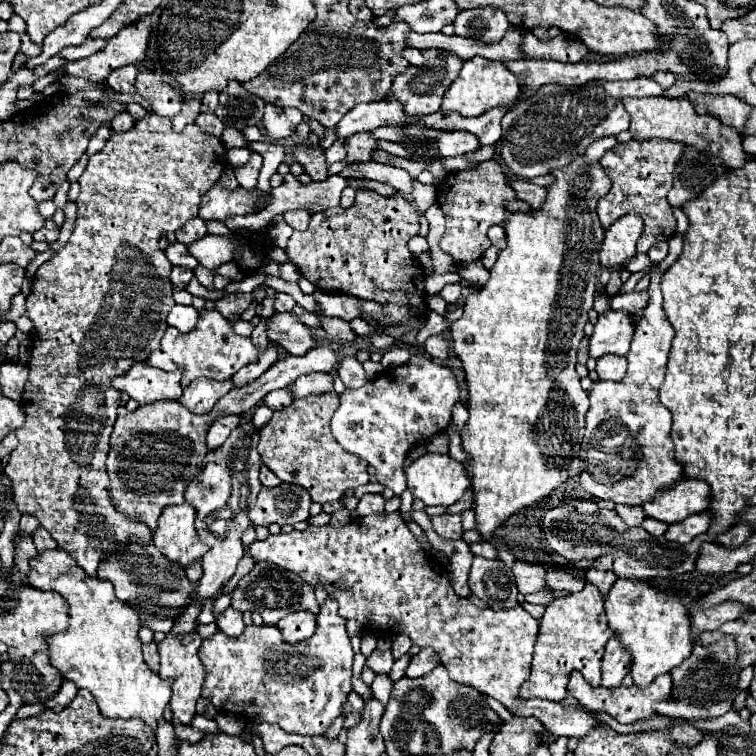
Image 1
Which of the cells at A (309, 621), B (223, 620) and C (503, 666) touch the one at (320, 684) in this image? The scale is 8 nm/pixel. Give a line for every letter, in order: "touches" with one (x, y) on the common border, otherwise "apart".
A: touches (297, 641)
B: touches (232, 636)
C: touches (338, 606)

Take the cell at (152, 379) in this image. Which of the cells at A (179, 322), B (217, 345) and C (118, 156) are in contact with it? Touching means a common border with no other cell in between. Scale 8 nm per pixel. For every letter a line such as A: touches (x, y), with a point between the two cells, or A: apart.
A: apart
B: touches (168, 370)
C: touches (124, 373)

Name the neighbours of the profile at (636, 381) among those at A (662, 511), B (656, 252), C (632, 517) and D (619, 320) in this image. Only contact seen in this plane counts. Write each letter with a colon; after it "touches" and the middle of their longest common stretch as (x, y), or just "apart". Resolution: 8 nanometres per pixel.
A: touches (663, 491)
B: touches (667, 253)
C: touches (628, 504)
D: touches (631, 339)

